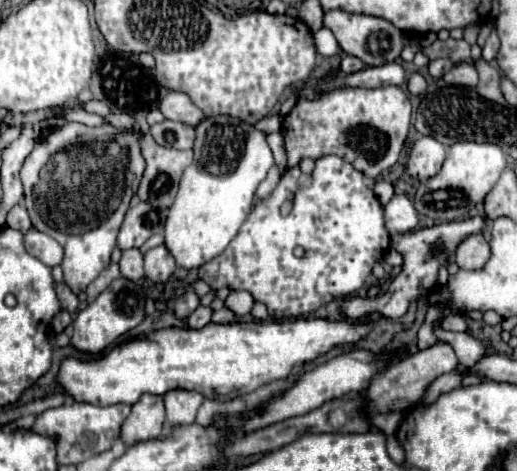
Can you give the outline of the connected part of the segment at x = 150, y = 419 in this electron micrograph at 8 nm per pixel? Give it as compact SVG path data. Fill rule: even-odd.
M143 394L133 406L129 418L123 422L121 440L125 444L137 444L161 434L161 422L165 422L163 396Z

